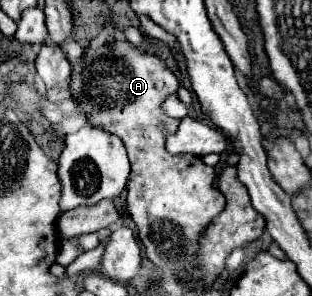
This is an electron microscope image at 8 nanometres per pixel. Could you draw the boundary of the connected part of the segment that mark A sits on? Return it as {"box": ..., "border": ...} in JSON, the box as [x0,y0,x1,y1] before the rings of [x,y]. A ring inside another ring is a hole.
{"box":[71,39,225,275],"border":[[[117,39],[117,45],[113,45],[113,51],[109,55],[103,55],[95,59],[99,63],[101,71],[81,71],[79,79],[75,75],[71,77],[71,97],[85,113],[89,125],[97,125],[117,137],[125,143],[127,155],[131,163],[131,173],[127,183],[127,211],[131,219],[135,221],[139,229],[139,239],[145,247],[145,255],[149,261],[153,261],[163,271],[175,275],[179,271],[185,271],[187,267],[193,267],[195,251],[197,251],[197,237],[203,233],[207,223],[219,215],[225,209],[225,197],[219,193],[215,185],[215,169],[205,165],[201,157],[191,153],[179,153],[173,155],[165,149],[165,133],[157,129],[157,123],[165,123],[167,133],[177,133],[179,119],[171,119],[163,111],[163,101],[177,93],[179,81],[173,75],[173,71],[167,67],[165,61],[159,57],[133,47],[125,39]]]}

